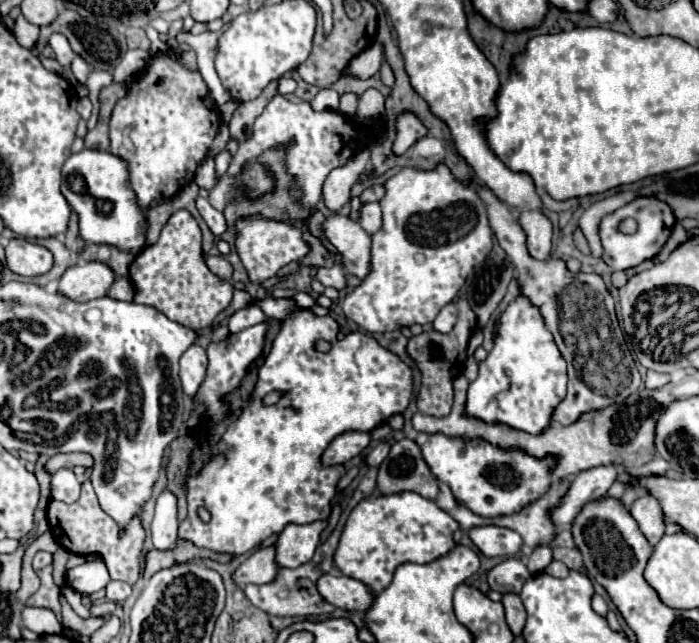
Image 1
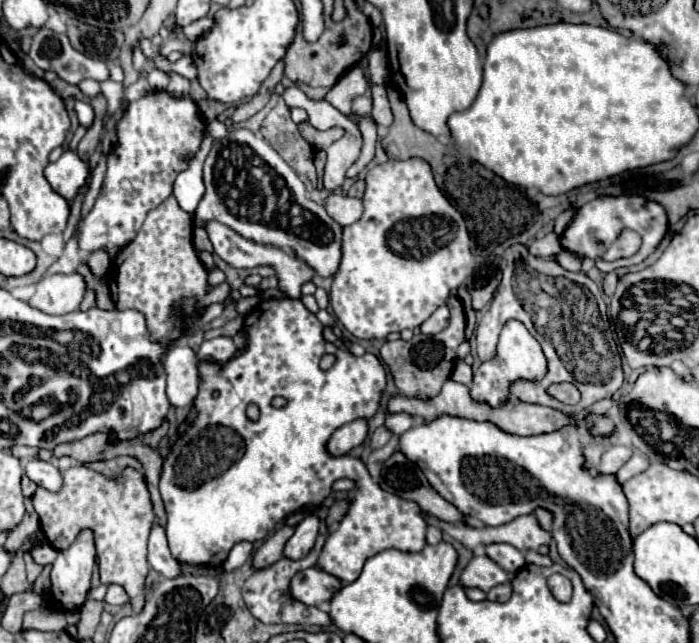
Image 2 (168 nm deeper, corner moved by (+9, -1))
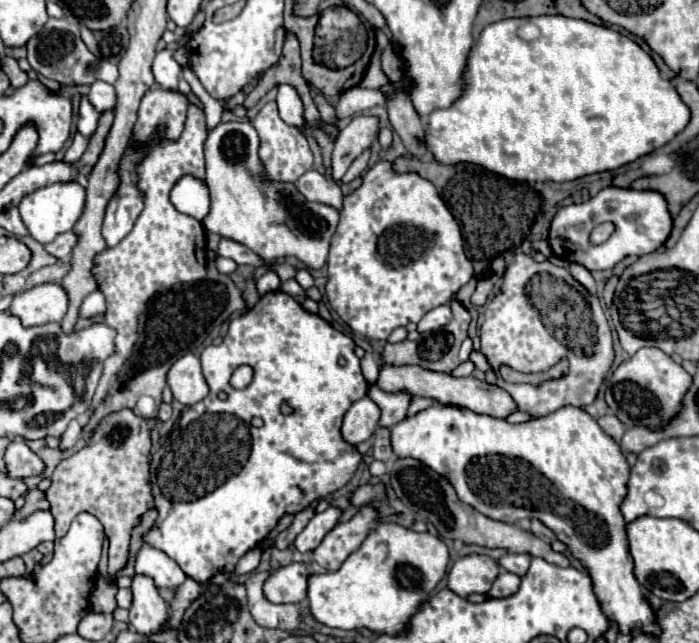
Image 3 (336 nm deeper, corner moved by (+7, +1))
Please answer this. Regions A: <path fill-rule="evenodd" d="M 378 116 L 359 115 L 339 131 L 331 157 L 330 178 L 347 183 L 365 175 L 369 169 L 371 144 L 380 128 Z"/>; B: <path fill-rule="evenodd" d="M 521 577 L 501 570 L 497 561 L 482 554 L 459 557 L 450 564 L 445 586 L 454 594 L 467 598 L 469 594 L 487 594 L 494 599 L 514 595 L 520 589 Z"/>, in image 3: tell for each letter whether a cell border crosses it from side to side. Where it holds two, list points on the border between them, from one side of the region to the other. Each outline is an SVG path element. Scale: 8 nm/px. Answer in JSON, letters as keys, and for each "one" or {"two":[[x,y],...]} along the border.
{"A":{"two":[[370,149],[367,148],[362,151],[349,164],[341,178],[341,182]]},"B":{"two":[[500,569],[493,581],[487,593]]}}

